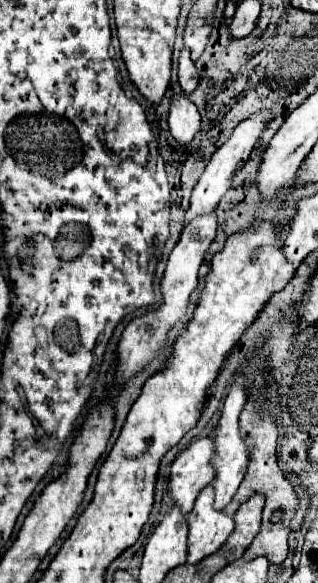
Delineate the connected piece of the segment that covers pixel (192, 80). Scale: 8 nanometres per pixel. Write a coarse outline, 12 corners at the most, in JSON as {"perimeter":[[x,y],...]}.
{"perimeter":[[185,47],[179,57],[179,85],[189,95],[199,83],[199,71]]}

